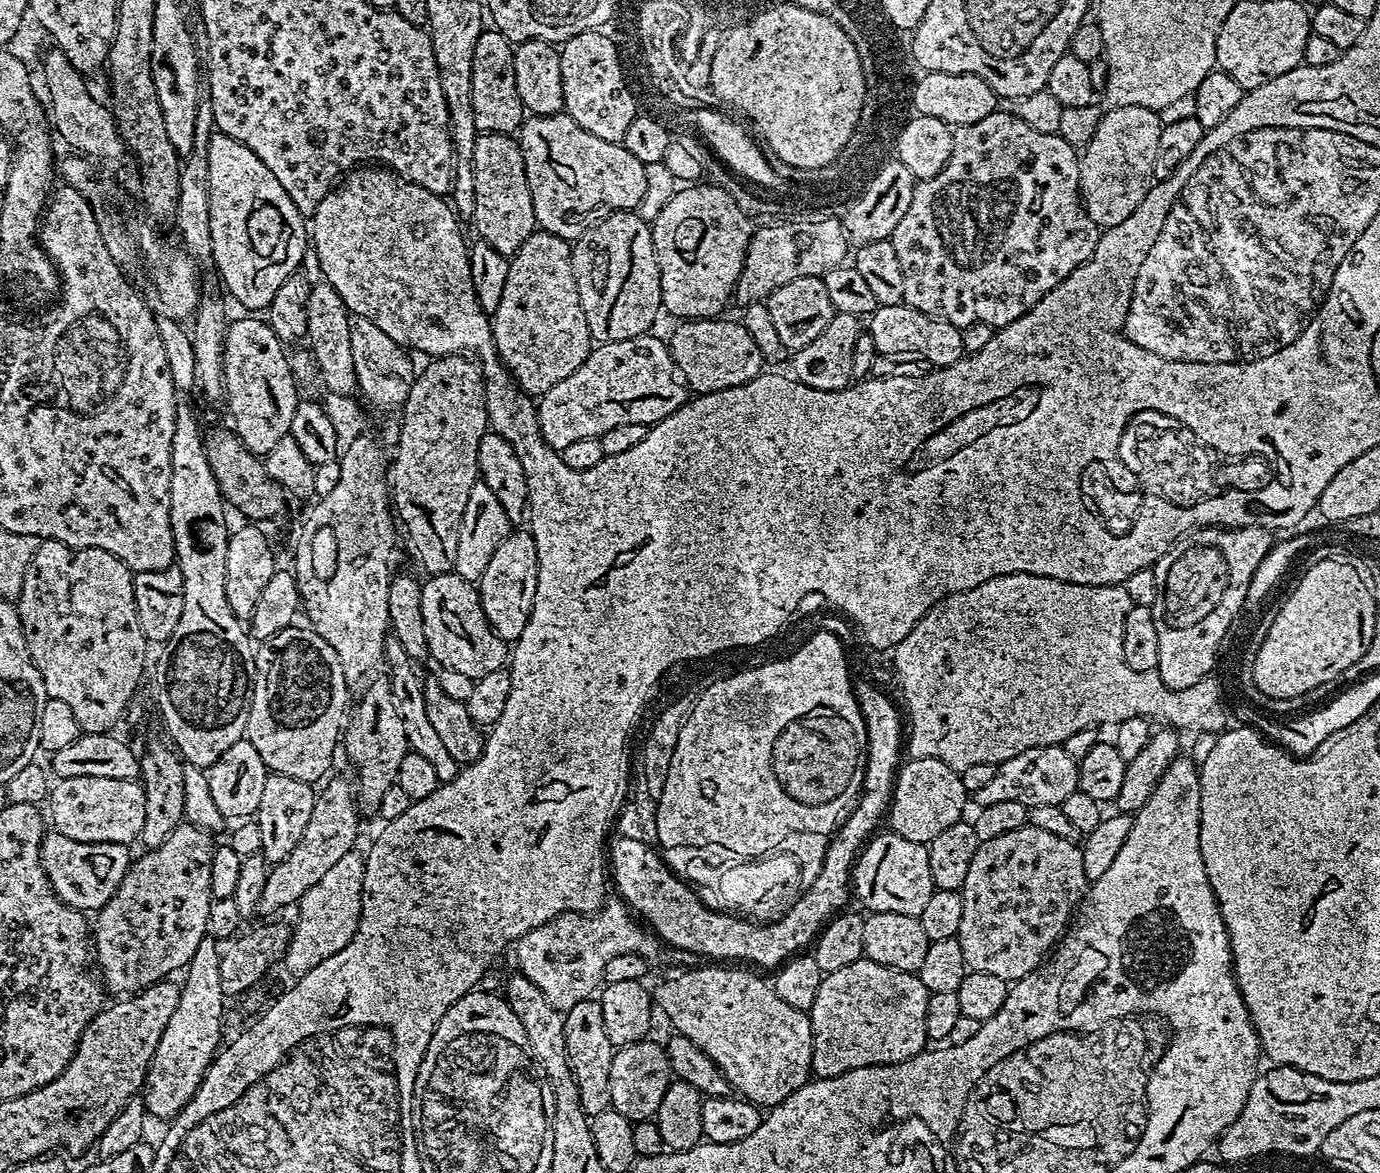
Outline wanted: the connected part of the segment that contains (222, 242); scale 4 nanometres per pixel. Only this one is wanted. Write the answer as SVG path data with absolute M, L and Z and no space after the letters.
M217 130L212 133L210 138L208 162L210 164L210 242L214 242L212 257L216 263L215 269L220 277L220 283L238 303L245 304L248 307L245 309L267 309L268 303L274 298L274 294L278 294L278 286L282 286L282 282L288 280L292 273L301 267L300 263L304 260L304 251L309 251L310 232L306 227L306 218L298 210L298 206L294 206L294 202L290 202L290 194L286 194L286 190L282 190L282 182L278 182L278 178L274 178L274 174L270 174L266 162L262 162L262 158L258 158L258 154L254 154L254 150L250 150L250 146L246 146L235 140L234 137L227 136L224 132Z

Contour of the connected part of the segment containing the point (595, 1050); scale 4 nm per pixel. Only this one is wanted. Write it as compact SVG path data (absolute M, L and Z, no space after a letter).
M599 999L579 1000L572 1008L564 1012L568 1057L579 1082L580 1100L589 1117L597 1116L611 1105L610 1066L614 1055L614 1046L606 1032L602 1006Z

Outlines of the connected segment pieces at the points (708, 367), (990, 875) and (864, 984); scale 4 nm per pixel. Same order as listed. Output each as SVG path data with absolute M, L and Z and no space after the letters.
M688 318L672 332L670 347L673 362L682 373L682 380L693 393L703 394L705 392L717 392L730 386L745 384L761 375L765 367L766 358L760 353L758 345L751 334L747 332L743 323L732 320L720 320L724 318Z
M1046 826L1032 827L1010 830L1006 834L998 834L998 838L981 842L974 859L970 861L970 870L966 870L964 887L959 891L962 898L962 926L958 939L969 969L998 974L998 978L1009 982L1020 980L1044 963L1065 935L1090 884L1082 866L1079 843L1052 833Z
M867 958L827 973L818 986L812 1017L812 1072L830 1078L875 1064L901 1064L929 1043L926 1010L929 990L915 972L904 972Z

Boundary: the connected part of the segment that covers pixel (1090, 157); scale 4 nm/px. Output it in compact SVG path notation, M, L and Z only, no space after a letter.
M1142 106L1109 107L1107 111L1080 156L1080 198L1088 217L1104 230L1134 214L1148 193L1162 127L1159 115Z

